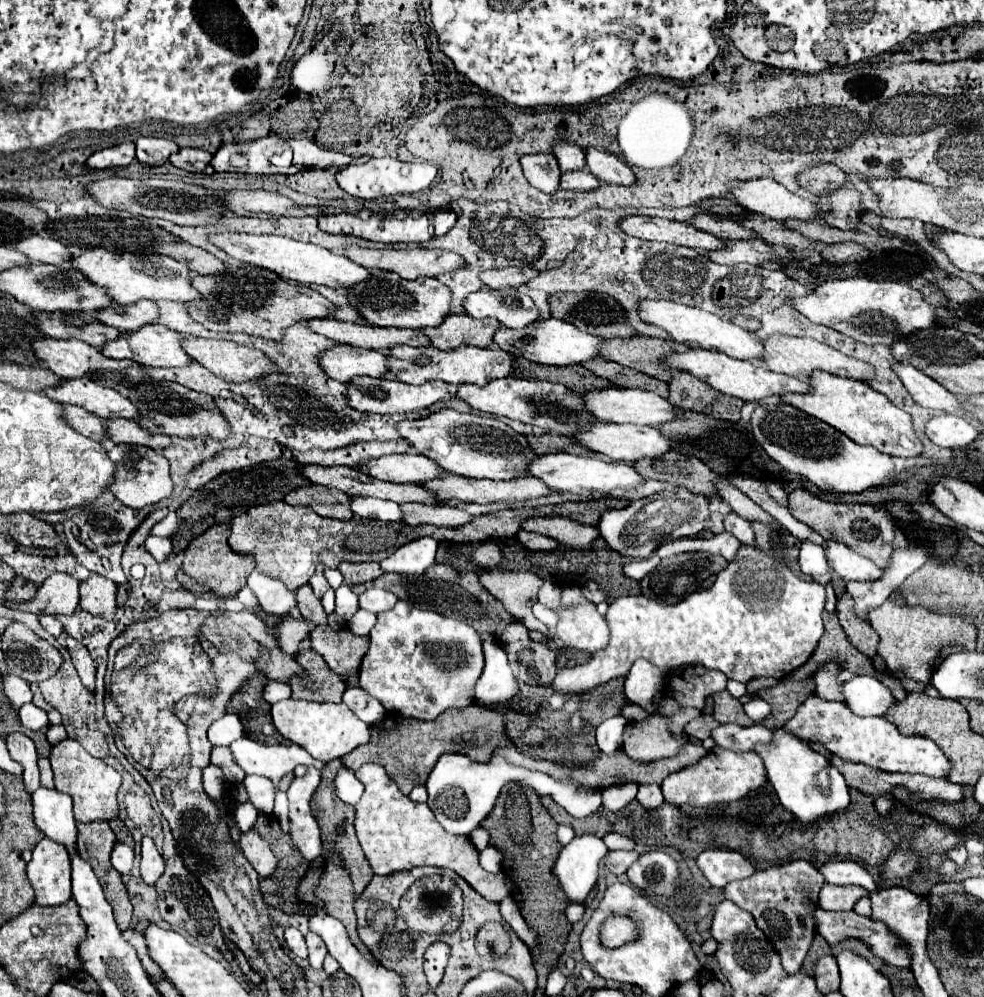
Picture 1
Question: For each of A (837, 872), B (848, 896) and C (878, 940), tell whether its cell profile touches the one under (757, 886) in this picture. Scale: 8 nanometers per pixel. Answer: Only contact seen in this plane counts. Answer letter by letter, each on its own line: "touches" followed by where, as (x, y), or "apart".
A: touches (822, 875)
B: touches (818, 896)
C: touches (815, 919)

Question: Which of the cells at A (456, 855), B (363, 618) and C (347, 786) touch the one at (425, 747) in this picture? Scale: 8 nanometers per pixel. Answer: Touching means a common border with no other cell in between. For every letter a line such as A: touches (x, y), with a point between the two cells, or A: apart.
A: touches (386, 774)
B: apart
C: touches (349, 768)

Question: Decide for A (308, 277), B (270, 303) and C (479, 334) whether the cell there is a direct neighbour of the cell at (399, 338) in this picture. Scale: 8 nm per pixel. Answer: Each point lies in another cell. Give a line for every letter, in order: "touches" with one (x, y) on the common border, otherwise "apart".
A: apart
B: touches (317, 317)
C: touches (426, 336)

